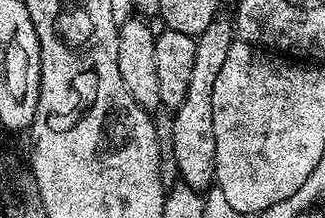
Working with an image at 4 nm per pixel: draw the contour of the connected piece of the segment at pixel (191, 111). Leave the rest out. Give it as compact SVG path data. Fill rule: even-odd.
M217 17L195 41L193 73L185 101L173 111L173 152L181 183L198 193L206 192L215 183L216 142L213 137L213 85L233 42L233 23L230 18Z

